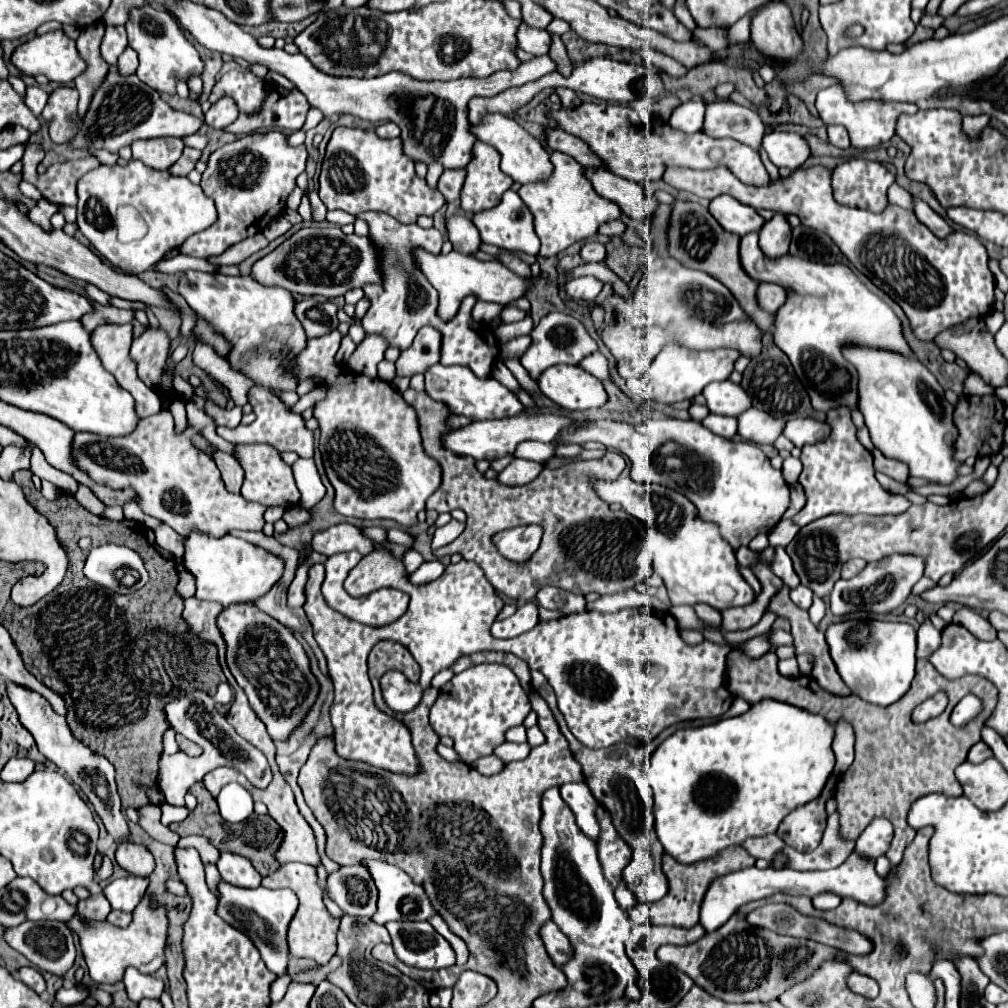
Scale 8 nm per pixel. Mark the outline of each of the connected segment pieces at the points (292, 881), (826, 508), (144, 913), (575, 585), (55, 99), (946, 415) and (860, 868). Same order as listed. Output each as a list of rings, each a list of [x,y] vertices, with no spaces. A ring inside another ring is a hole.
[[[289,862],[279,866],[277,872],[271,876],[263,878],[265,888],[291,888],[299,896],[299,908],[289,924],[287,932],[287,942],[289,942],[289,952],[291,956],[297,958],[311,958],[317,964],[325,966],[336,953],[336,936],[340,924],[340,919],[329,914],[325,908],[321,894],[319,894],[319,884],[317,877],[317,868],[311,864],[301,862]]]
[[[829,410],[827,424],[831,428],[831,434],[813,446],[803,446],[801,450],[803,472],[799,476],[799,484],[805,488],[807,504],[791,520],[797,526],[807,526],[809,522],[829,514],[879,514],[881,516],[881,514],[901,514],[903,510],[907,510],[911,502],[905,496],[887,492],[875,480],[873,456],[857,440],[857,428],[851,422],[849,410]]]
[[[143,896],[139,906],[133,910],[133,922],[127,928],[109,926],[109,922],[83,926],[79,918],[73,918],[69,928],[79,934],[81,950],[89,968],[89,976],[97,984],[115,984],[123,980],[123,974],[129,966],[137,968],[141,974],[155,974],[165,964],[165,944],[169,936],[169,918],[167,908],[153,908],[153,898]]]
[[[411,388],[403,394],[403,398],[415,408],[419,418],[425,454],[437,460],[443,470],[441,486],[429,496],[427,508],[437,512],[461,508],[467,514],[467,528],[463,534],[451,544],[435,550],[435,556],[451,556],[459,552],[465,560],[477,562],[493,588],[517,600],[519,604],[531,602],[543,586],[559,586],[575,594],[615,594],[635,586],[635,578],[627,578],[625,572],[627,554],[619,554],[619,534],[623,534],[623,520],[627,520],[627,512],[609,510],[609,506],[597,498],[587,482],[589,476],[615,480],[625,468],[625,460],[619,452],[607,452],[597,460],[579,460],[559,468],[543,468],[541,474],[525,486],[503,486],[479,474],[473,458],[451,454],[439,446],[439,434],[449,430],[443,422],[443,418],[449,416],[449,410],[441,402],[435,402],[425,392],[415,392]],[[523,524],[539,524],[543,528],[543,540],[539,546],[539,572],[527,572],[525,564],[509,562],[507,558],[499,556],[491,544],[491,536],[495,532]]]
[[[59,86],[49,94],[49,102],[41,118],[49,126],[53,142],[69,142],[77,132],[77,100],[79,94],[71,86]]]
[[[847,346],[843,356],[859,370],[859,410],[865,416],[865,426],[871,434],[873,444],[887,454],[887,458],[899,460],[909,466],[913,478],[925,478],[933,484],[951,486],[959,478],[959,468],[963,462],[955,460],[955,440],[959,430],[953,420],[953,404],[947,402],[937,378],[919,362],[903,358],[901,354],[891,354],[883,350],[867,350],[863,346]]]
[[[851,854],[847,860],[849,862],[833,870],[799,872],[791,868],[773,868],[773,866],[759,870],[753,866],[753,868],[745,868],[745,870],[721,876],[717,878],[717,882],[711,882],[711,890],[707,890],[707,900],[703,900],[699,922],[707,932],[713,932],[721,928],[743,904],[773,896],[777,892],[791,894],[791,896],[809,896],[809,898],[831,892],[831,894],[837,894],[839,898],[853,898],[865,906],[883,904],[883,900],[887,898],[887,882],[881,876],[877,876],[873,862],[863,862],[863,858],[859,858],[857,854]]]

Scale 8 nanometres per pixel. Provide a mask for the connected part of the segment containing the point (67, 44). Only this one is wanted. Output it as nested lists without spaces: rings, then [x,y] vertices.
[[[63,30],[57,32],[47,32],[41,36],[35,36],[33,40],[23,42],[21,46],[15,48],[15,52],[11,54],[11,64],[27,76],[37,76],[37,74],[45,74],[49,80],[59,82],[59,84],[67,84],[71,80],[75,80],[83,70],[85,70],[85,62],[79,58],[75,42],[71,38],[67,38],[63,34]]]

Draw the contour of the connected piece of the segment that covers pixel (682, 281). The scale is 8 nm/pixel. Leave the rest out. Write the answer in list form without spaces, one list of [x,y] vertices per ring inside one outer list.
[[[671,256],[647,264],[631,300],[613,294],[605,304],[607,310],[617,312],[621,318],[619,324],[611,322],[611,326],[601,332],[603,344],[617,360],[617,372],[621,378],[643,374],[655,354],[659,354],[669,340],[679,340],[695,350],[733,348],[745,358],[755,358],[763,348],[763,332],[745,316],[733,294],[723,284],[701,270],[687,268]]]

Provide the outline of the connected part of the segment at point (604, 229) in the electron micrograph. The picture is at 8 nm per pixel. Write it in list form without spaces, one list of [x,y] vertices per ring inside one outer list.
[[[615,220],[615,222],[607,222],[599,228],[601,234],[607,234],[607,236],[623,236],[623,232],[627,230],[627,226],[621,222],[621,220]]]

